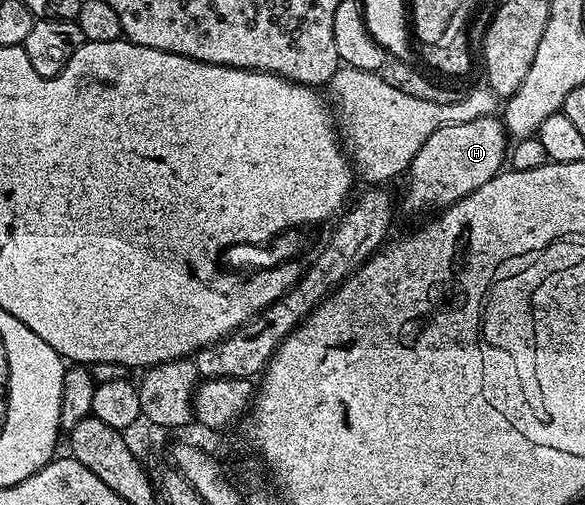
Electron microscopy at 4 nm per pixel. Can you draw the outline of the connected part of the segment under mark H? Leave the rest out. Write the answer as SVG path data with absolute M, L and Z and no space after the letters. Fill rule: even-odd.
M498 117L478 118L465 124L453 124L437 128L425 144L413 156L407 167L407 195L403 206L413 213L422 210L435 210L453 205L457 200L477 192L481 184L489 184L504 169L505 159L509 154L509 135L507 127Z

